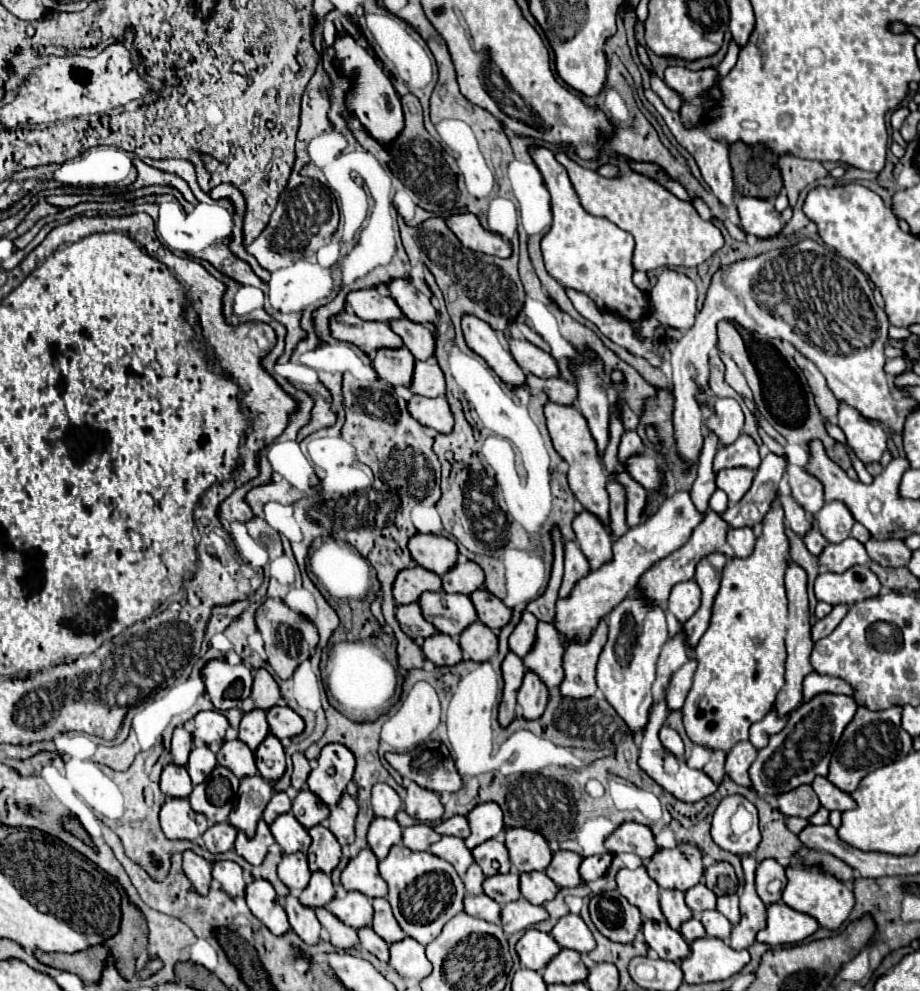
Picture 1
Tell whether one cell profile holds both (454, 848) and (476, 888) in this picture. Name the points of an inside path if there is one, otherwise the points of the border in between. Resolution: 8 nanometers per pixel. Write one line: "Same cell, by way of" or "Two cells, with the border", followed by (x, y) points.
Two cells, with the border (462, 878), (464, 877), (464, 874), (466, 874), (466, 872), (468, 871), (468, 868), (474, 863)

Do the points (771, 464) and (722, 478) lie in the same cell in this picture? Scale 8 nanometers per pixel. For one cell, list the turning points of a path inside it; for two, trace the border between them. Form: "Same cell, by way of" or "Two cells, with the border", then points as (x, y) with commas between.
Two cells, with the border (729, 503), (738, 503), (738, 500), (741, 500), (744, 497), (744, 494), (748, 492), (750, 486), (752, 485), (755, 476), (755, 471)

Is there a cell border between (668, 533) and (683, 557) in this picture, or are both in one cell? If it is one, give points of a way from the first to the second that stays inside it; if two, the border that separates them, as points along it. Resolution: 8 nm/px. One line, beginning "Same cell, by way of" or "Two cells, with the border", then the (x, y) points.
Two cells, with the border (656, 565), (662, 558), (669, 556), (672, 552), (676, 552), (678, 548), (684, 546), (690, 539), (694, 528), (697, 527)

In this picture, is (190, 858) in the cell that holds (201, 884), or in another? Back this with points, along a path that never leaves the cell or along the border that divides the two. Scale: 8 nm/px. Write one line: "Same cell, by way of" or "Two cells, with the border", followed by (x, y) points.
Same cell, by way of (195, 871)

